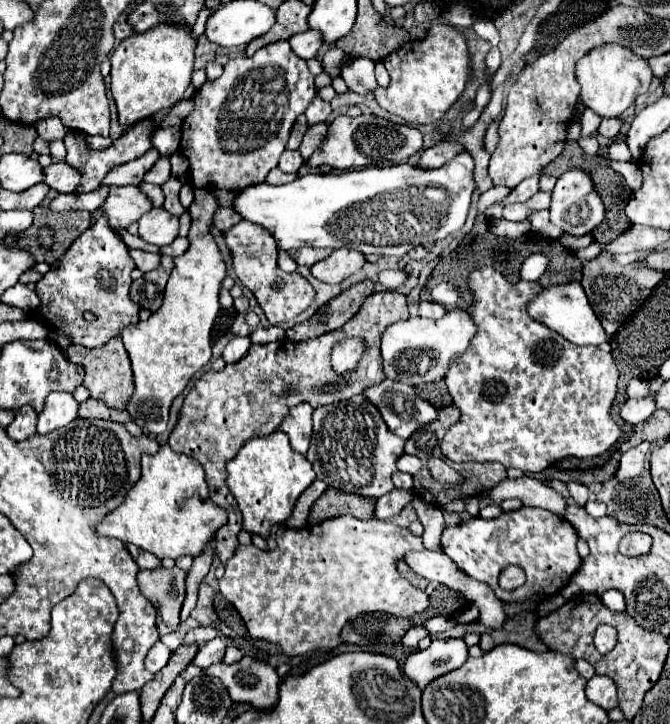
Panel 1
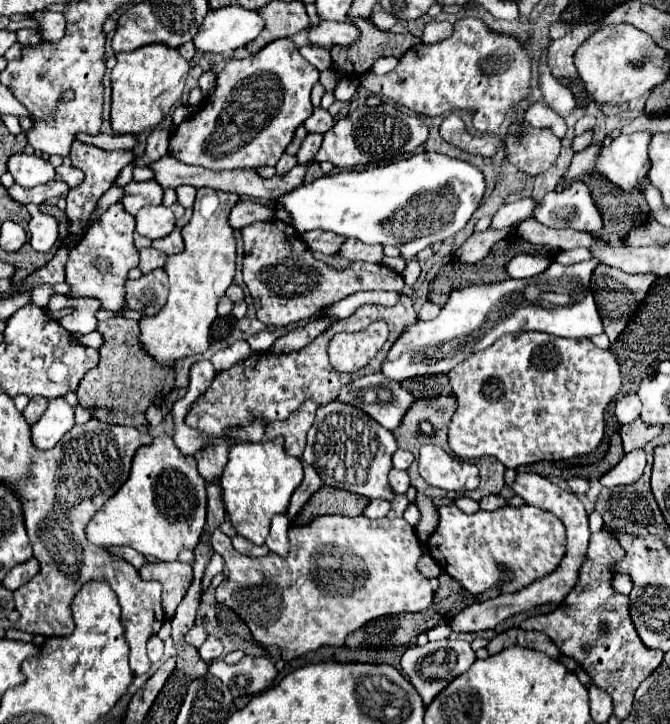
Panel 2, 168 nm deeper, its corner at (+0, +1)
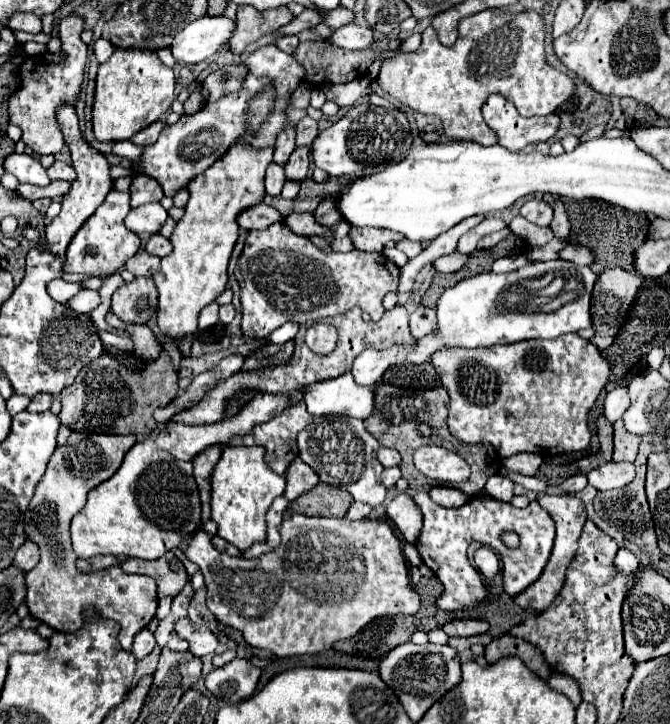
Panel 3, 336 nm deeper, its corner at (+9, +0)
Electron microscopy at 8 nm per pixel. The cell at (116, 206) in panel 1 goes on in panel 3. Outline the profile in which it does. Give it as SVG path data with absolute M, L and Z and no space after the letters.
M133 175L129 193L131 193L131 207L139 207L151 201L163 199L161 185L153 177L147 177L147 175Z

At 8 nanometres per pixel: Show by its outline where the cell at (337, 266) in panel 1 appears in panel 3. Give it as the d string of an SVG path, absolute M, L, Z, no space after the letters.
M351 229L351 239L359 251L383 251L385 243L399 241L401 233L389 233L389 229Z

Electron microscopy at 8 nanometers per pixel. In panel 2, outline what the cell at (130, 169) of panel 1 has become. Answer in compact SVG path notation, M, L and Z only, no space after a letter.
M152 130L152 134L148 136L148 146L146 146L144 156L136 158L134 164L138 168L146 168L146 166L150 166L150 160L160 160L162 156L166 156L168 140L170 140L170 134L166 130Z

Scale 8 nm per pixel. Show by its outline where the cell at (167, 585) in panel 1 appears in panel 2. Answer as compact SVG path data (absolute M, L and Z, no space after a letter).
M158 562L158 564L144 564L138 570L142 580L156 580L164 586L162 592L162 608L166 618L170 620L176 612L176 606L184 598L190 582L192 582L192 566L182 562Z

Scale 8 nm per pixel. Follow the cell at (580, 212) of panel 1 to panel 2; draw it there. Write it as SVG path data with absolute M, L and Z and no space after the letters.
M572 182L560 192L548 192L540 200L534 218L550 228L574 228L584 232L602 230L602 216L584 182Z

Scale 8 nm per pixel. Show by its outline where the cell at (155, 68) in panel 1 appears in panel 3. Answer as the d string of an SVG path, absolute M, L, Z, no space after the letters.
M115 49L107 63L99 65L95 101L93 101L93 133L101 143L117 143L131 139L137 131L161 119L175 101L173 69L161 63L157 51L149 49Z

